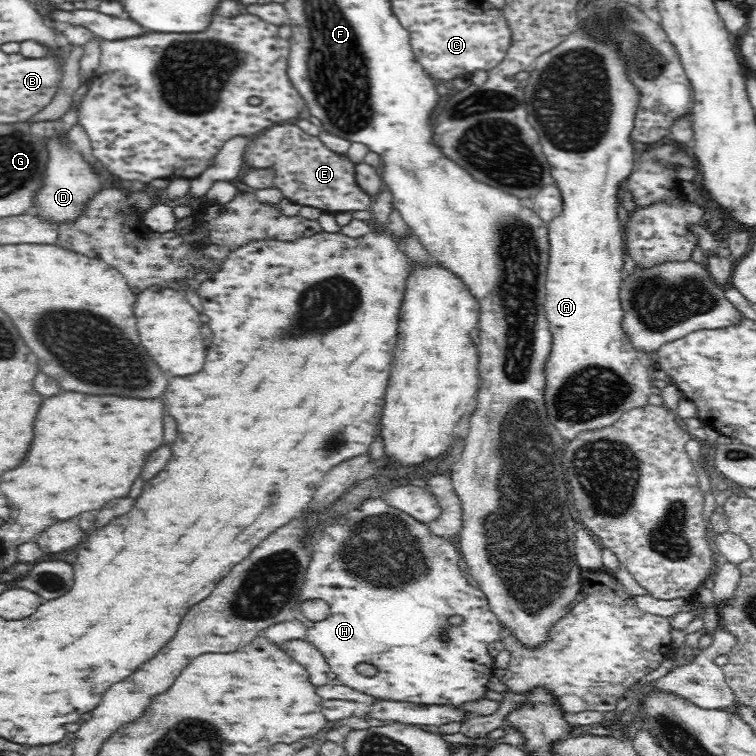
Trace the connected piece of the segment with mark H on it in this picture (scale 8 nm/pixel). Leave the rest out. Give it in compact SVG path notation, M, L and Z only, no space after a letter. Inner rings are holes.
M366 498L366 500L362 500L362 504L358 504L358 508L352 508L348 512L339 513L338 516L335 516L331 522L328 522L328 524L319 530L318 538L310 546L310 562L308 562L306 568L306 578L304 578L302 590L298 593L298 600L300 602L318 598L318 600L324 600L324 602L330 604L330 616L326 620L314 622L303 616L299 617L306 625L306 641L318 649L319 654L326 660L326 665L330 673L335 676L336 680L340 680L343 686L358 692L360 695L372 696L375 700L456 707L466 702L486 699L486 692L488 692L486 684L493 677L493 671L496 669L494 658L488 653L488 645L491 642L501 640L501 631L503 628L499 626L498 619L494 618L494 614L491 614L490 610L487 610L486 598L483 598L482 591L478 590L476 586L472 586L468 582L468 579L464 577L464 573L458 565L461 559L458 550L453 545L450 546L447 559L442 560L434 552L434 546L436 546L436 540L434 538L436 538L436 535L428 530L428 526L422 521L416 520L413 516L390 506L384 499ZM456 615L464 618L464 622L460 626L454 626L454 624L448 622L450 616ZM363 662L376 666L378 676L362 676L362 674L358 674L356 666Z

